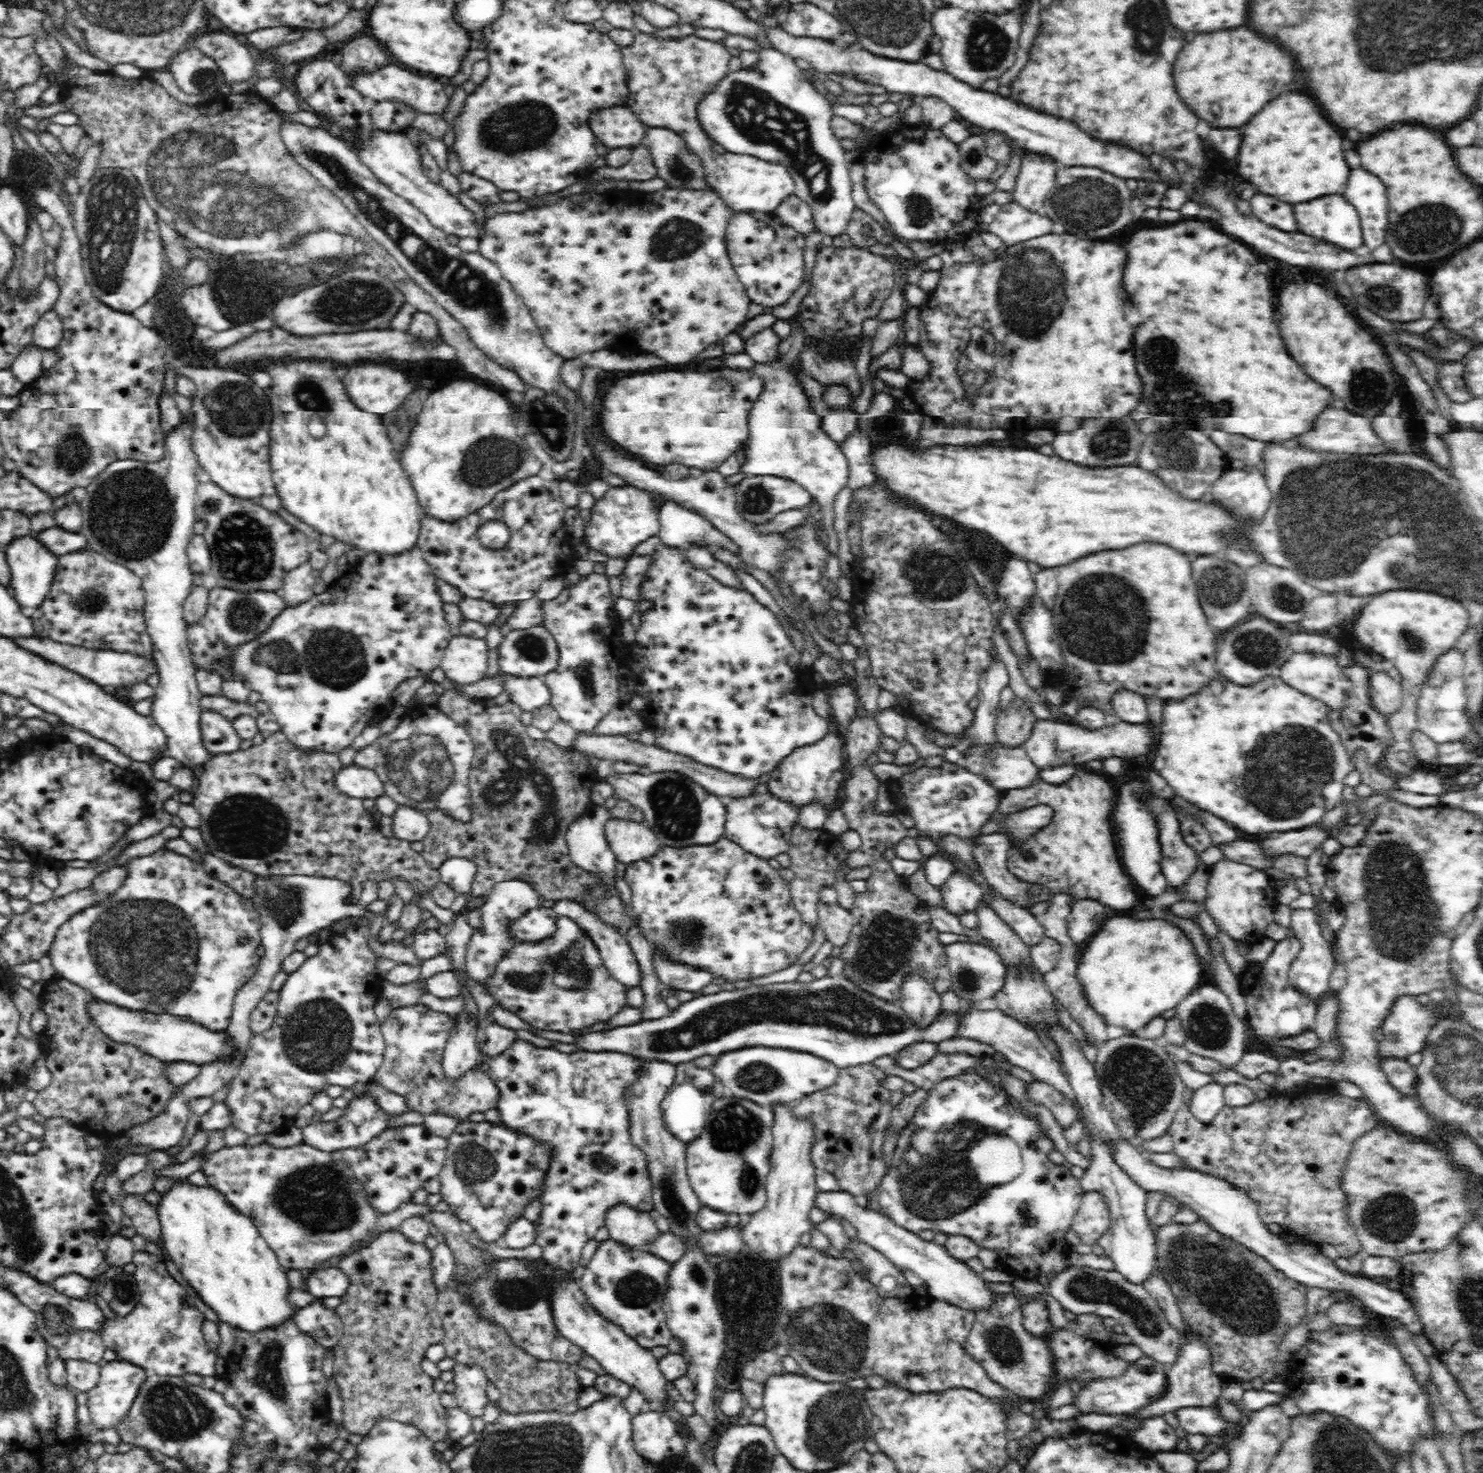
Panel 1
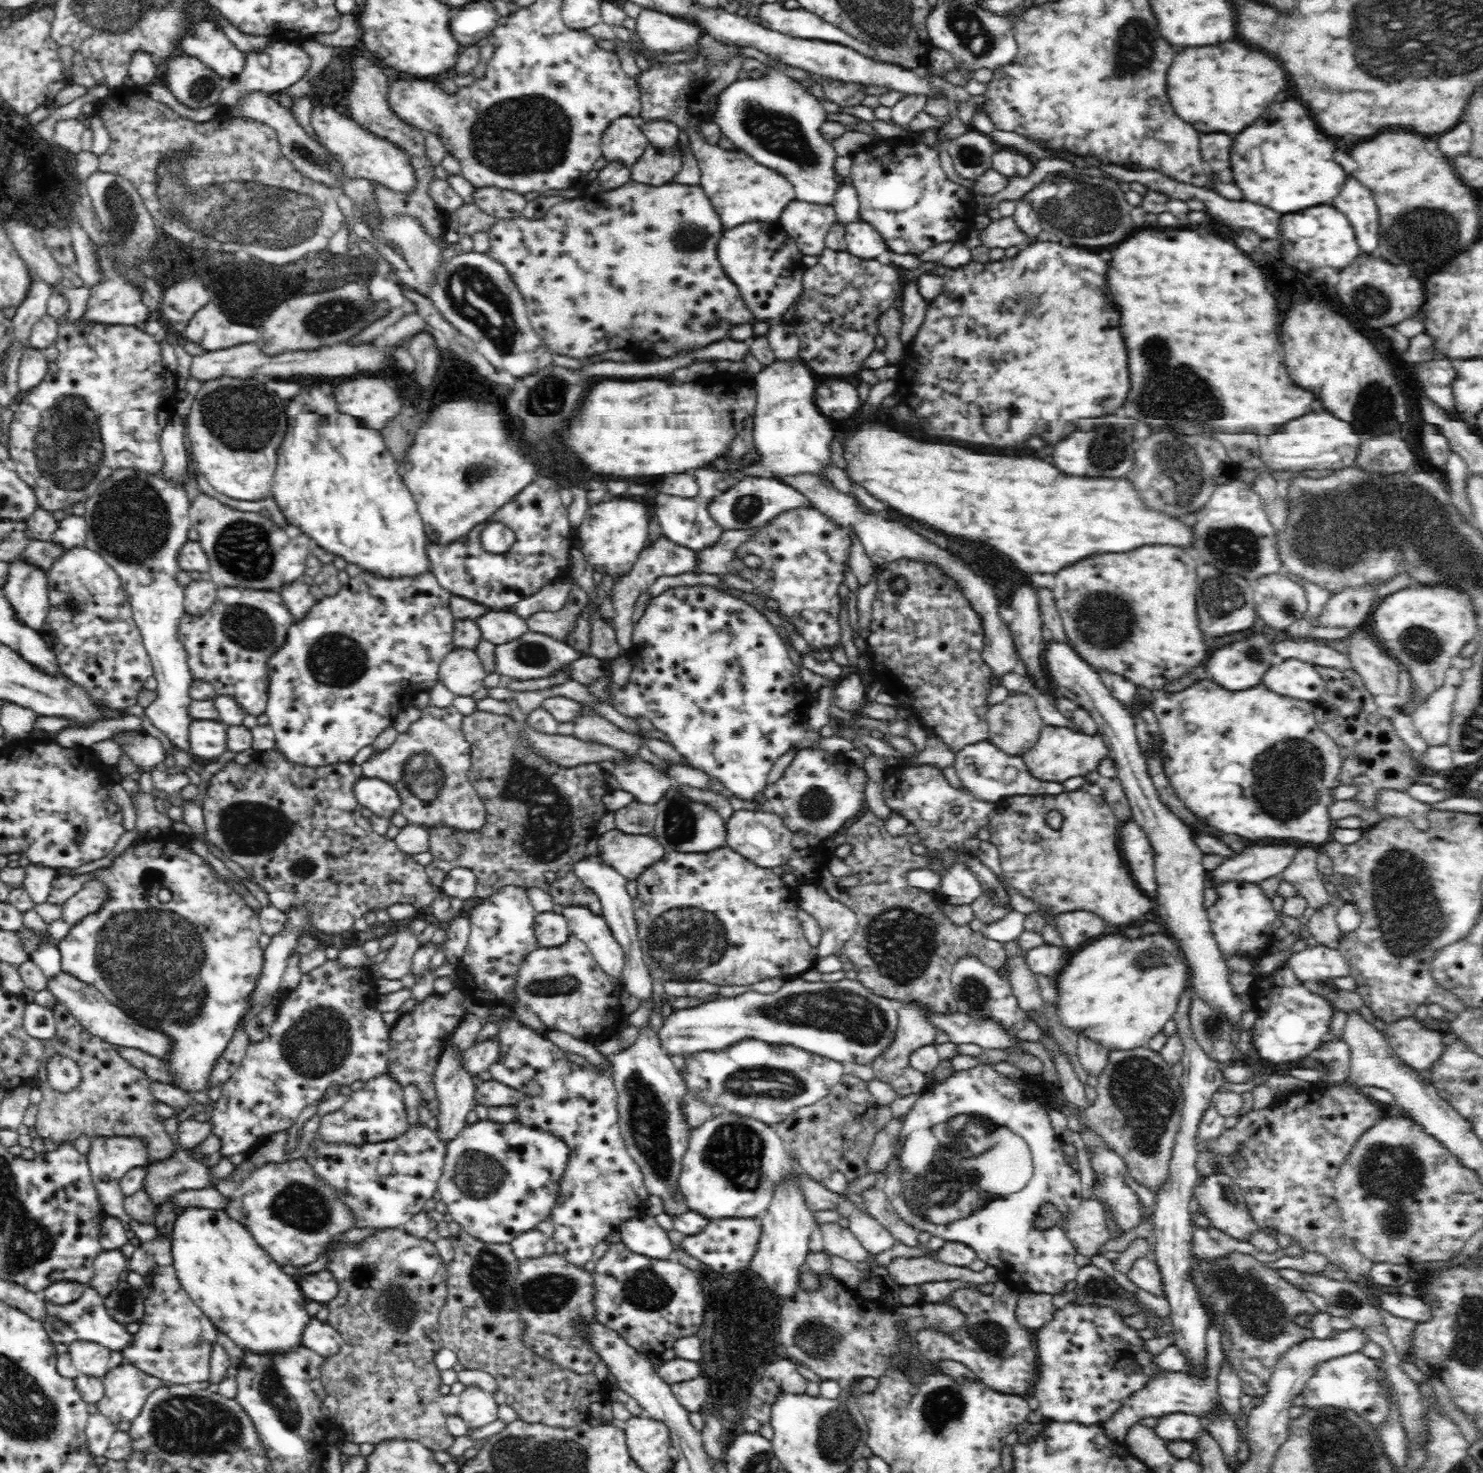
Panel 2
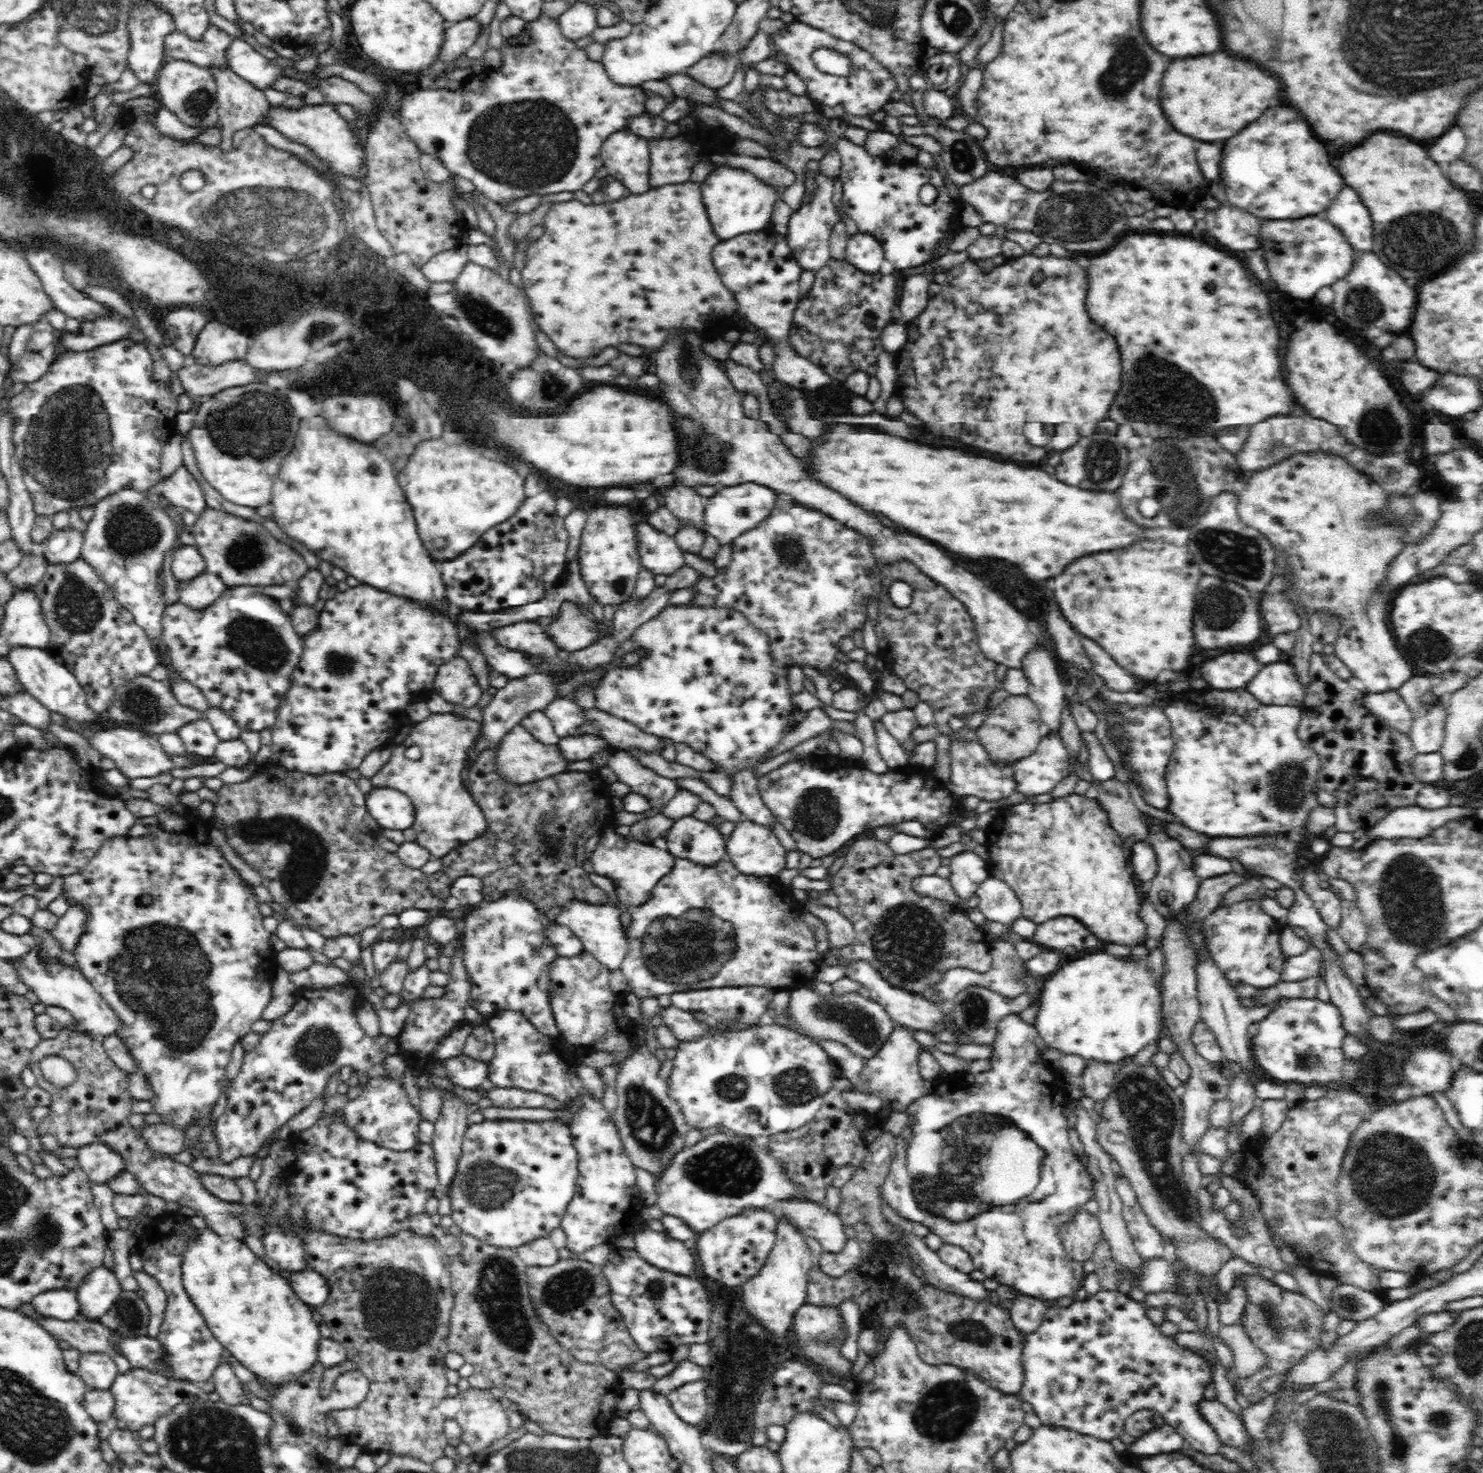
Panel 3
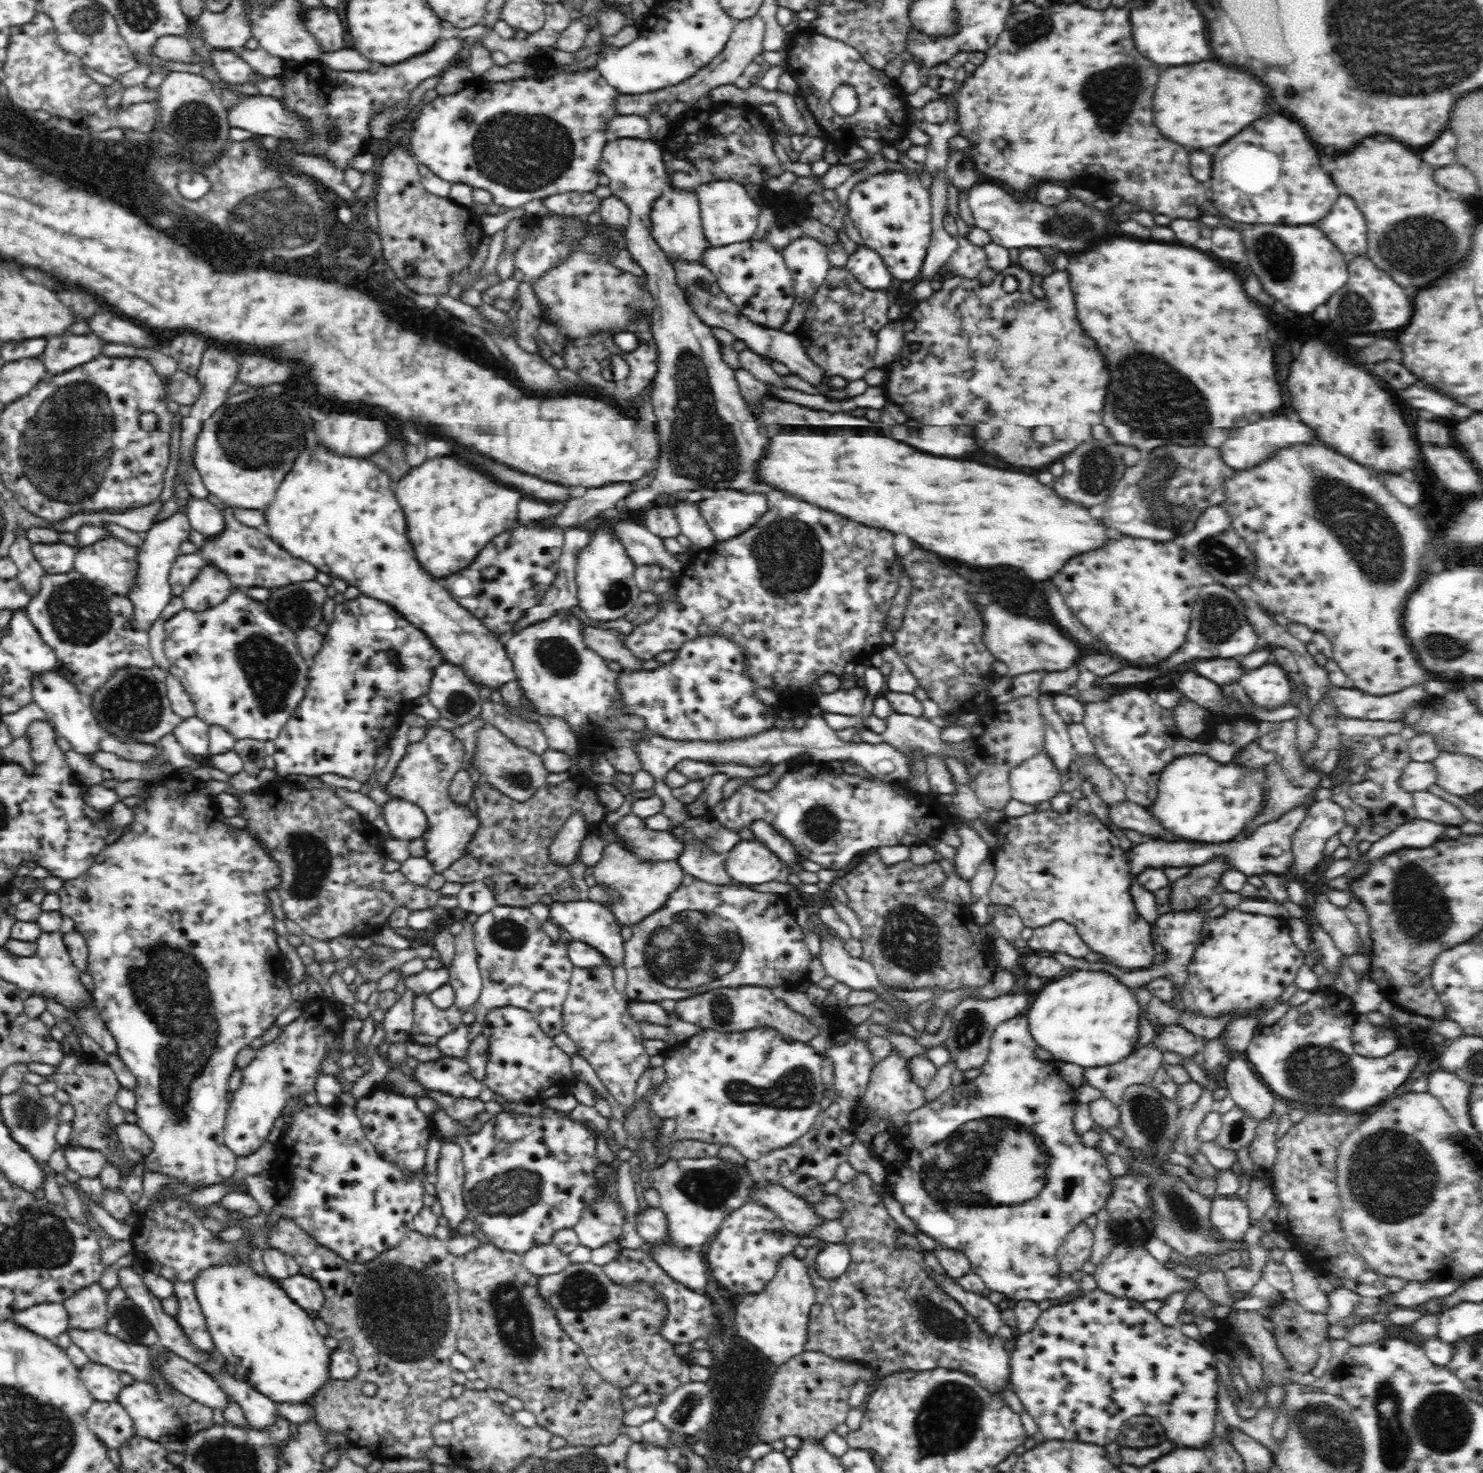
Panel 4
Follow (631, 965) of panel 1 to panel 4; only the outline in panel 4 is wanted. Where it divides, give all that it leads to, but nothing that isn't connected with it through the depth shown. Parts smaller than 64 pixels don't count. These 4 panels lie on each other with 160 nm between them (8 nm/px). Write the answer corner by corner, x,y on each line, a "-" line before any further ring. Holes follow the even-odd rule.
578,899
570,902
551,902
549,906
550,919
564,928
572,939
576,939
595,948
611,966
621,965
624,960
624,938
620,934
621,924
616,919
614,911
605,903

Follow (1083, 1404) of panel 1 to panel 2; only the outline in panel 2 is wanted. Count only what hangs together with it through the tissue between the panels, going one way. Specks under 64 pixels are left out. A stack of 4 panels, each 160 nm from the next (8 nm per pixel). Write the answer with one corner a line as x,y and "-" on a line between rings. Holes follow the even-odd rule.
1209,1318
1209,1326
1206,1336
1206,1344
1210,1349
1209,1355
1209,1376
1206,1380
1198,1380
1197,1378
1188,1377
1182,1372
1172,1372
1172,1370
1158,1370
1152,1376
1147,1378
1147,1381
1134,1392
1126,1395
1118,1407
1109,1418
1108,1422
1104,1424
1103,1429
1110,1438
1116,1440
1126,1440
1126,1431
1131,1424
1140,1422
1146,1416
1160,1418
1168,1413
1173,1412
1187,1412
1200,1415
1203,1418
1208,1409
1213,1409
1220,1400
1217,1394
1217,1380
1215,1379
1222,1365
1222,1344
1221,1334
1213,1326
1211,1318

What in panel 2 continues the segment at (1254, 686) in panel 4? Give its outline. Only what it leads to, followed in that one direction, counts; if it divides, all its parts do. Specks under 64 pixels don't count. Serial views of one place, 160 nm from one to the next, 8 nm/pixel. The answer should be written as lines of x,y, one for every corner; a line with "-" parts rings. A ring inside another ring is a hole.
1297,658
1271,666
1262,678
1268,687
1280,694
1290,695
1303,701
1316,702
1326,692
1326,681
1316,664

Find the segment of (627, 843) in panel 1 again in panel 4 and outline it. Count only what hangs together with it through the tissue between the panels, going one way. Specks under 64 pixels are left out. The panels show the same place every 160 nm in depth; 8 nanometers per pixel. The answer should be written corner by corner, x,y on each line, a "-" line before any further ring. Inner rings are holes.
618,841
604,846
600,860
592,868
594,884
606,889
613,900
610,905
621,926
632,926
647,914
655,911
665,898
674,892
684,878
683,868
674,859
642,859
636,851

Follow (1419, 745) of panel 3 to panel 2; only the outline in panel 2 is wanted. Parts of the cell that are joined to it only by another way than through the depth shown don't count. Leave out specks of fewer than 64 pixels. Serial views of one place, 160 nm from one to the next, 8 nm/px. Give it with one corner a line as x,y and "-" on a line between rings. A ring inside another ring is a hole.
1447,668
1444,682
1411,714
1416,730
1428,747
1447,745
1454,702
1463,678
1460,668

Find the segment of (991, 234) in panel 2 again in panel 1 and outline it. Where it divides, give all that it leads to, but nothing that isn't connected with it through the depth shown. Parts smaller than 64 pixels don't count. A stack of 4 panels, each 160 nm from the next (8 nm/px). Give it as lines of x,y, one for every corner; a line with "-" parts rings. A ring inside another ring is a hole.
1016,200
1004,204
993,221
987,224
986,231
1000,237
1006,245
1028,240
1050,233
1064,233
1064,222
1056,222
1044,215
1041,210
1035,211
1024,207

